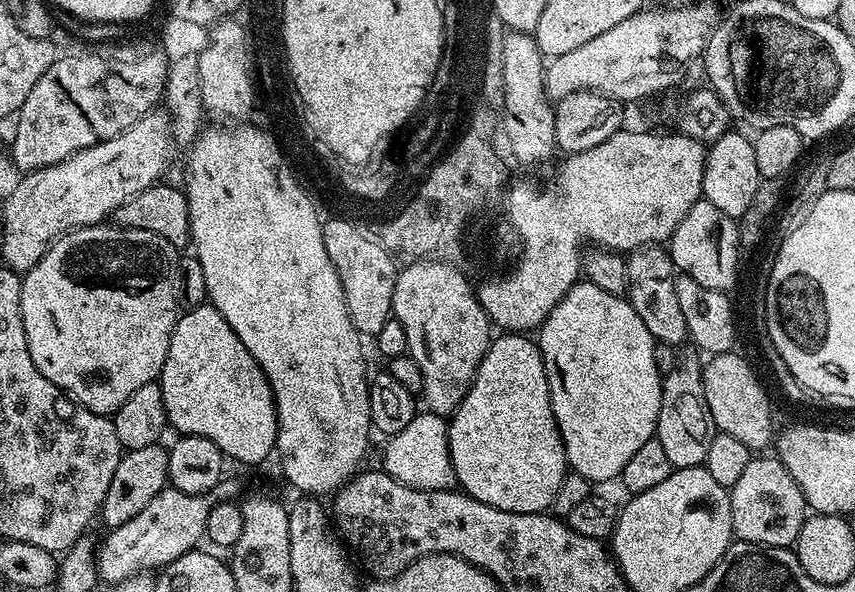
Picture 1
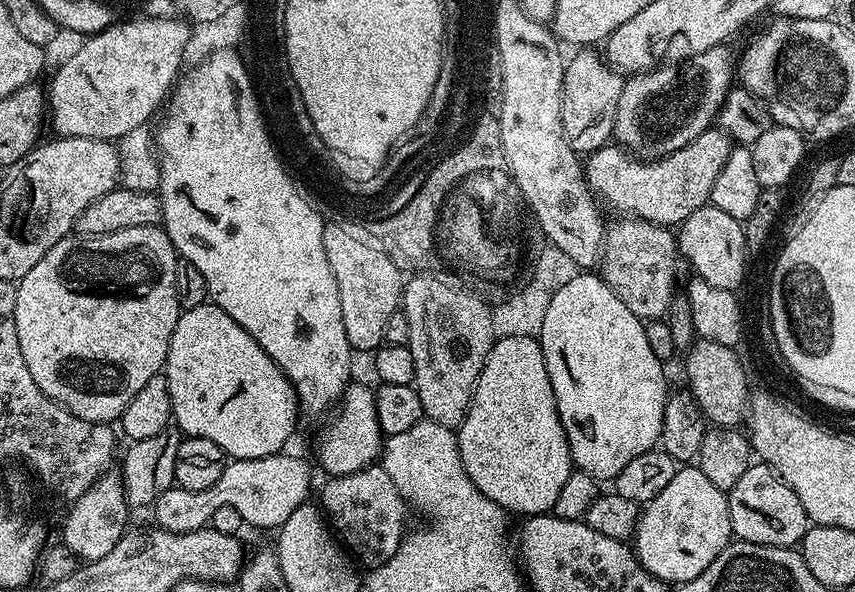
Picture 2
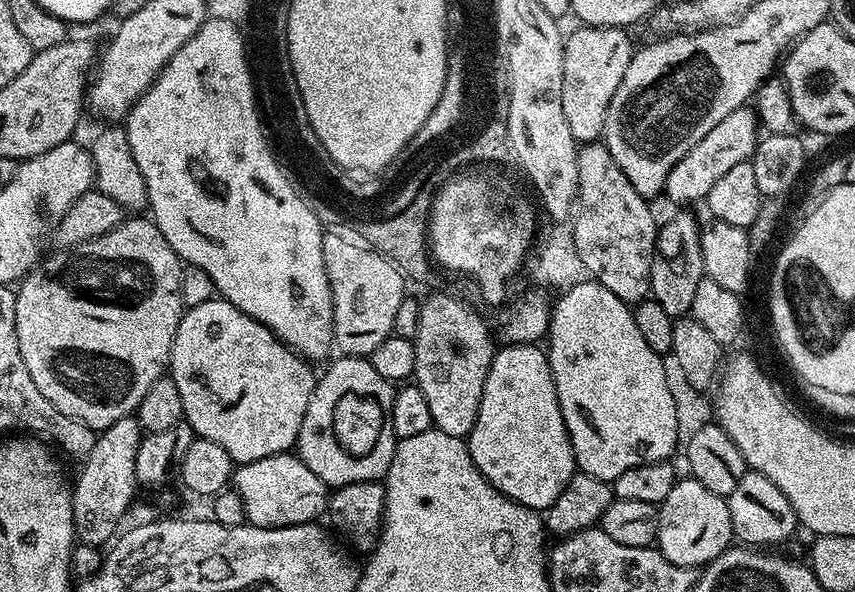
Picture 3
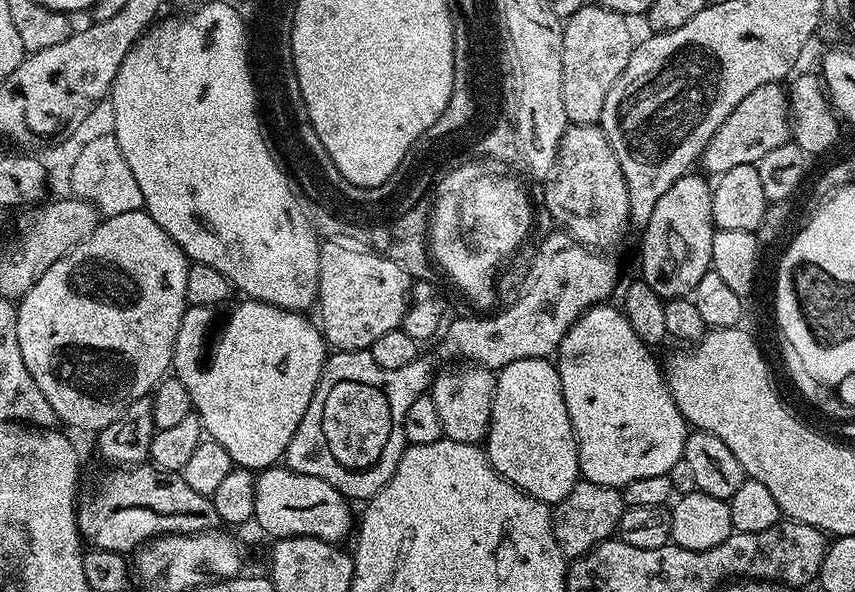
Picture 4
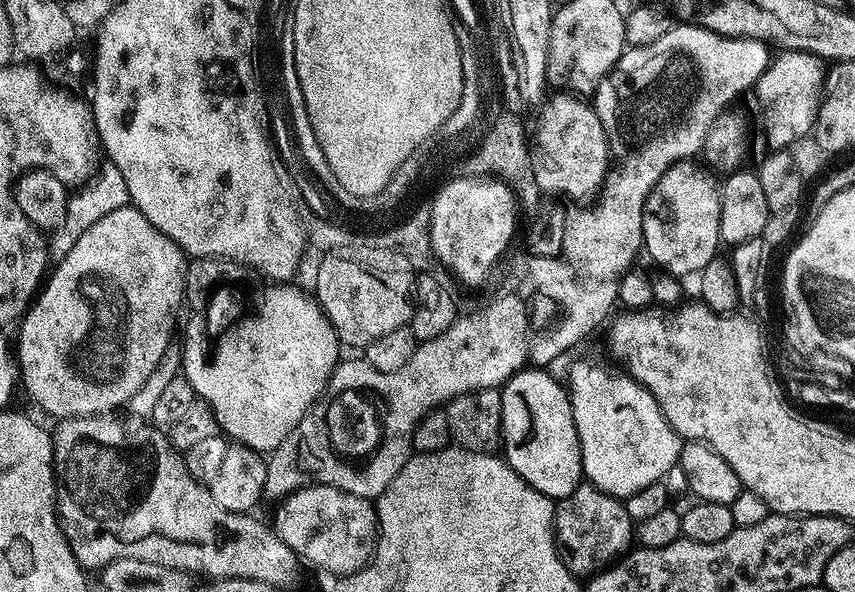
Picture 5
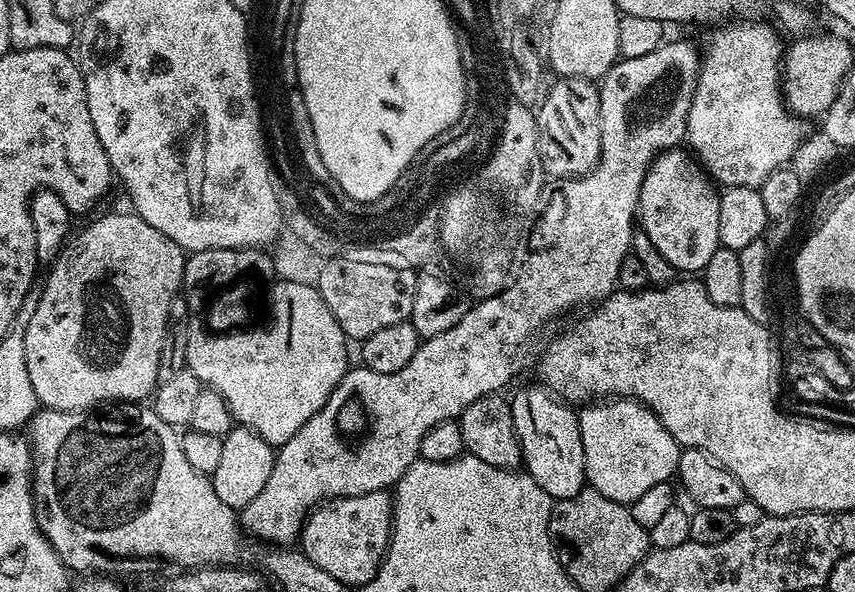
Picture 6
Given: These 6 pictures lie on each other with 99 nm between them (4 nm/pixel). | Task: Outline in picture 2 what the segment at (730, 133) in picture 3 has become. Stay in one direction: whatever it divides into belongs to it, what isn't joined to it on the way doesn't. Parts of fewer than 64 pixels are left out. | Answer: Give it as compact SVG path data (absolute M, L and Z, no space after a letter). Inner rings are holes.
M716 126L698 134L698 138L694 138L694 142L682 146L682 150L674 150L674 154L657 156L647 162L641 157L633 156L627 148L605 146L587 157L584 179L597 201L604 203L605 200L614 211L620 212L616 214L621 217L649 220L652 224L679 226L686 218L690 218L690 214L694 214L694 210L709 203L714 182L733 147L733 141Z

